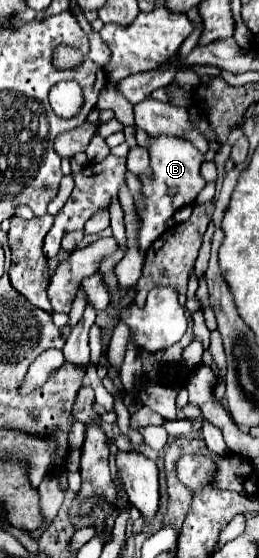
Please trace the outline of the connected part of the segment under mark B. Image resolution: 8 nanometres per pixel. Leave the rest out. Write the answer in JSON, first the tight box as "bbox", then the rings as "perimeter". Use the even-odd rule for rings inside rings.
{"bbox":[137,135,207,251],"perimeter":[[[157,135],[149,139],[149,159],[151,159],[151,175],[141,175],[141,193],[145,197],[145,205],[137,211],[139,219],[139,233],[137,233],[137,249],[147,251],[149,245],[167,229],[167,219],[185,205],[193,205],[197,195],[203,191],[207,181],[201,177],[199,167],[205,161],[203,153],[193,147],[187,139],[175,135]]]}

